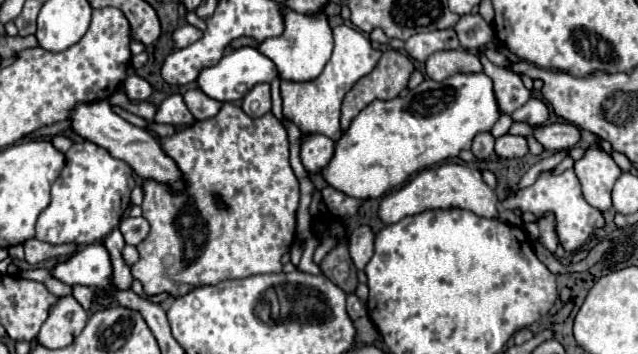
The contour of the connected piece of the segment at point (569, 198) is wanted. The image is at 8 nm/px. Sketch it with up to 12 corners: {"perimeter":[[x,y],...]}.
{"perimeter":[[573,168],[543,172],[503,202],[535,216],[553,212],[557,236],[575,252],[601,212],[585,202]]}

